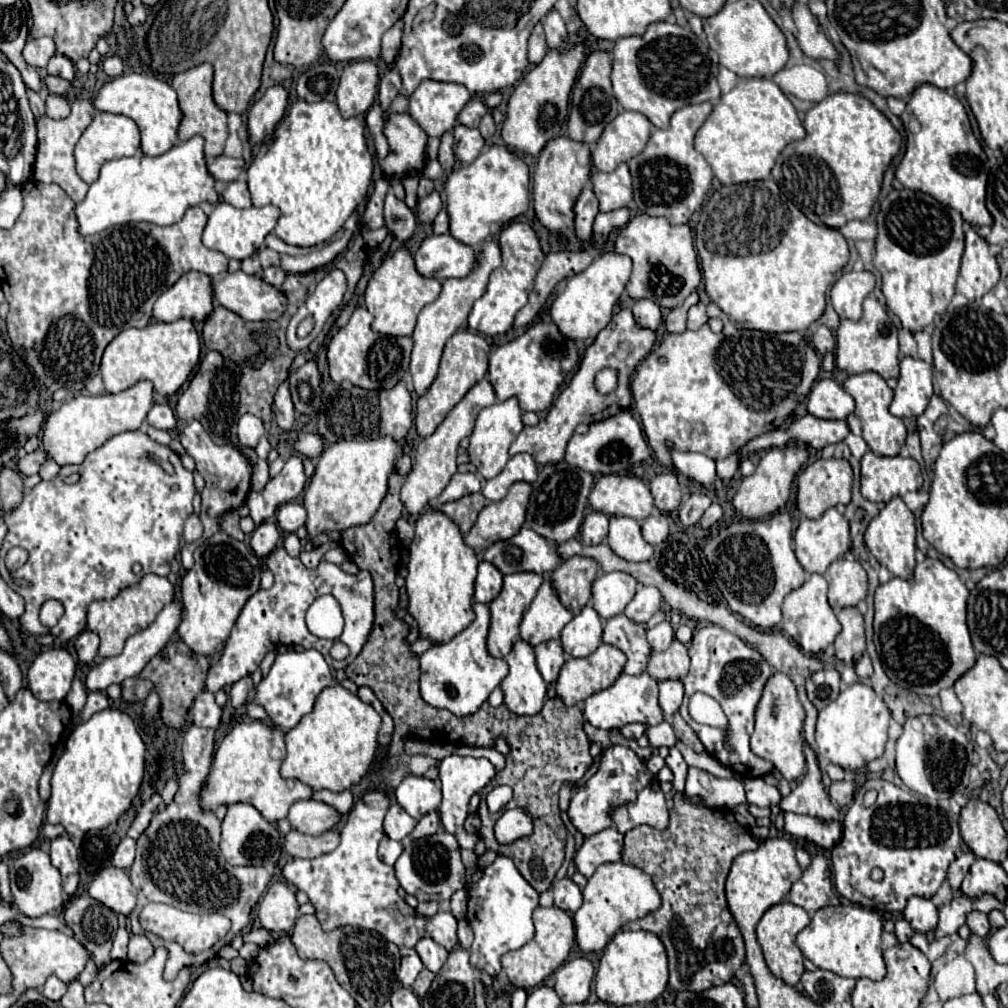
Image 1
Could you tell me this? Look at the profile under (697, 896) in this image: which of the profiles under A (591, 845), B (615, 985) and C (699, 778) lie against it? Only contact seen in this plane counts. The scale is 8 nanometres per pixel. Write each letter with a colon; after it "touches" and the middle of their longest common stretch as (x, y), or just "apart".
A: touches (622, 846)
B: touches (662, 943)
C: touches (718, 807)

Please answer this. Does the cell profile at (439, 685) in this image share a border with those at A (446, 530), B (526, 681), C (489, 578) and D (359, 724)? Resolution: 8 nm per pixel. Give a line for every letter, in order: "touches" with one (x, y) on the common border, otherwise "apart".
A: touches (462, 630)
B: touches (508, 670)
C: touches (481, 602)
D: apart

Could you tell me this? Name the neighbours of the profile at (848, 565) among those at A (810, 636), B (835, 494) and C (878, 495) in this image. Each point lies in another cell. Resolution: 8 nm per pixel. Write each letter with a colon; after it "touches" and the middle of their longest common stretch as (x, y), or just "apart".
A: touches (827, 598)
B: apart
C: apart

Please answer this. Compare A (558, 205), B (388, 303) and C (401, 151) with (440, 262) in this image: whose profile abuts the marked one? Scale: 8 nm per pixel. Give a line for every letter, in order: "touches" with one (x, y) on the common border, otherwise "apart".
A: apart
B: touches (421, 273)
C: apart

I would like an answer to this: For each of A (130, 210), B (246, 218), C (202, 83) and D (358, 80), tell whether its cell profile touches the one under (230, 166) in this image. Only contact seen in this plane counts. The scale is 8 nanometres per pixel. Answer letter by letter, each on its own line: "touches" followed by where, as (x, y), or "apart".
A: touches (211, 174)
B: apart
C: touches (215, 156)
D: apart

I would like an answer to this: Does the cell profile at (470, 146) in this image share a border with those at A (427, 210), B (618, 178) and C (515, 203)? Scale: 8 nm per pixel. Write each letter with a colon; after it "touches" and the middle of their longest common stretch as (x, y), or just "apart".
A: apart
B: apart
C: touches (474, 159)

